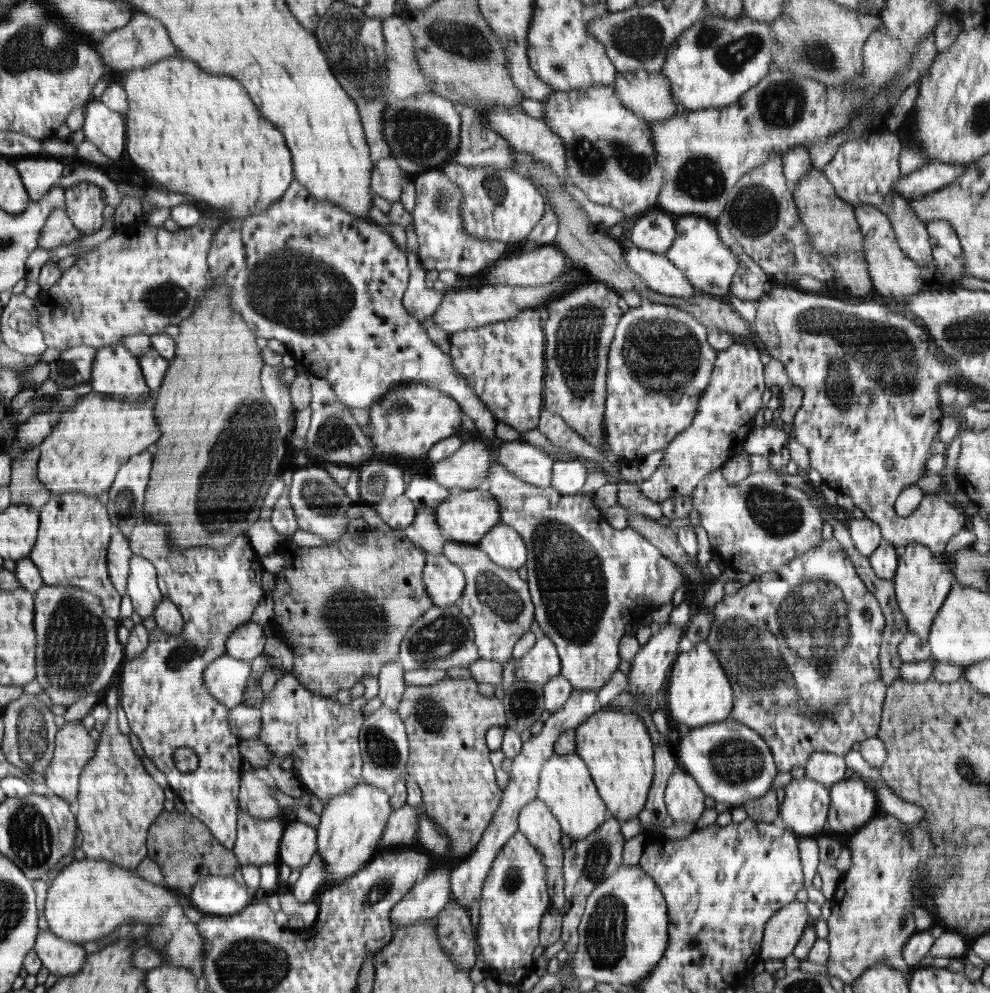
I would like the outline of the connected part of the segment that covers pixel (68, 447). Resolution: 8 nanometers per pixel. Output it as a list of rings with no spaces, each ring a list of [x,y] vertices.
[[[153,390],[144,400],[136,402],[120,402],[110,394],[90,392],[62,412],[50,437],[39,447],[38,478],[52,495],[76,492],[84,496],[100,496],[109,492],[122,464],[134,454],[155,445],[160,436]]]

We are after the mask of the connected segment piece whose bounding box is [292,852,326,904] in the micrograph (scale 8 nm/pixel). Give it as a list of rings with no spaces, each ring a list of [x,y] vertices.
[[[320,852],[314,854],[314,858],[301,869],[300,877],[294,886],[292,886],[292,894],[296,897],[296,900],[300,904],[308,904],[313,902],[316,898],[316,892],[320,885],[326,880],[326,868],[324,868],[324,862],[322,862],[322,856]]]

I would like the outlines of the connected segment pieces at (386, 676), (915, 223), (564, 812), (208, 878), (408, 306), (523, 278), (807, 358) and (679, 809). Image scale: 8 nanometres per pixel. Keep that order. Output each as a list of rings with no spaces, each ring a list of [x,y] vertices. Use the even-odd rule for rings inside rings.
[[[398,660],[391,661],[382,673],[376,676],[379,681],[379,694],[377,697],[382,701],[385,708],[398,711],[398,704],[402,701],[405,689],[403,680],[404,668]]]
[[[895,132],[872,133],[858,139],[846,140],[844,144],[840,144],[834,158],[824,166],[822,172],[834,186],[835,194],[846,203],[854,207],[872,204],[884,213],[891,222],[902,253],[916,264],[928,266],[934,258],[924,221],[919,220],[917,214],[910,210],[905,199],[893,192],[894,184],[901,176],[900,150],[902,144]]]
[[[576,752],[556,755],[555,753],[543,764],[539,774],[537,798],[546,803],[554,814],[569,840],[582,840],[594,833],[608,817],[608,807],[602,801],[588,764]]]
[[[223,870],[212,871],[198,881],[190,899],[200,913],[219,916],[241,913],[250,904],[246,888]]]
[[[408,252],[409,284],[404,293],[404,309],[409,316],[420,321],[430,319],[436,313],[446,291],[426,287],[426,270],[417,254]]]
[[[554,245],[536,248],[516,246],[515,254],[496,262],[484,275],[488,280],[486,284],[490,285],[534,287],[556,281],[562,272],[564,272],[564,254],[556,250]]]
[[[776,288],[770,290],[768,294],[760,297],[756,301],[757,304],[757,316],[755,319],[756,332],[758,334],[761,347],[763,347],[772,359],[780,361],[790,377],[790,381],[794,385],[802,388],[804,391],[803,402],[800,408],[796,411],[793,420],[794,426],[794,439],[796,439],[802,446],[808,448],[810,454],[810,469],[817,470],[822,476],[823,482],[830,488],[837,492],[850,496],[854,501],[856,507],[861,508],[864,512],[864,516],[872,519],[876,522],[881,530],[881,537],[888,540],[895,547],[904,547],[906,544],[920,542],[922,546],[930,548],[930,552],[934,554],[942,555],[946,550],[946,544],[950,542],[952,536],[956,536],[963,528],[969,526],[969,518],[966,517],[962,509],[957,509],[952,504],[946,502],[942,498],[938,498],[934,493],[925,493],[920,501],[920,509],[916,514],[908,516],[900,516],[896,514],[894,504],[898,495],[907,486],[914,485],[920,475],[926,472],[926,462],[931,458],[930,446],[933,440],[937,439],[940,427],[942,426],[942,419],[944,416],[943,405],[940,401],[939,386],[941,383],[953,384],[951,381],[952,372],[948,365],[944,362],[940,362],[938,358],[930,352],[930,343],[932,338],[929,336],[927,330],[918,330],[918,332],[908,332],[910,340],[884,340],[884,326],[872,326],[870,330],[858,330],[858,342],[854,338],[854,314],[846,314],[844,310],[840,310],[840,299],[836,297],[824,297],[812,292],[800,292],[795,289],[788,288]],[[860,396],[866,396],[868,402],[860,404]],[[886,461],[894,461],[894,468],[888,470],[886,468]]]
[[[680,766],[674,770],[665,790],[665,805],[669,807],[673,822],[696,824],[696,820],[702,816],[706,808],[704,794],[700,788],[700,784],[696,784],[696,780]]]

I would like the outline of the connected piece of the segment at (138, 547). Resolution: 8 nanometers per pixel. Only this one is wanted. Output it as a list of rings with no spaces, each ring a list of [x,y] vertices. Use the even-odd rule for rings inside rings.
[[[142,518],[136,529],[128,536],[130,551],[150,561],[157,574],[157,583],[164,597],[169,598],[184,617],[184,630],[178,636],[172,636],[162,630],[156,630],[148,638],[149,646],[139,658],[128,660],[123,667],[120,686],[120,702],[128,717],[131,732],[140,739],[145,755],[154,766],[164,772],[168,786],[182,802],[187,812],[199,818],[204,827],[208,827],[219,840],[219,844],[232,849],[236,844],[236,798],[240,785],[242,768],[241,740],[230,731],[226,722],[226,705],[213,698],[205,688],[202,674],[216,658],[225,655],[225,644],[230,633],[250,620],[254,608],[266,595],[262,589],[262,563],[256,560],[257,552],[250,546],[250,540],[244,536],[234,538],[233,544],[226,548],[194,546],[176,548],[170,544],[168,528],[158,520]],[[188,747],[196,751],[199,765],[194,772],[179,770],[177,758],[180,749]]]

